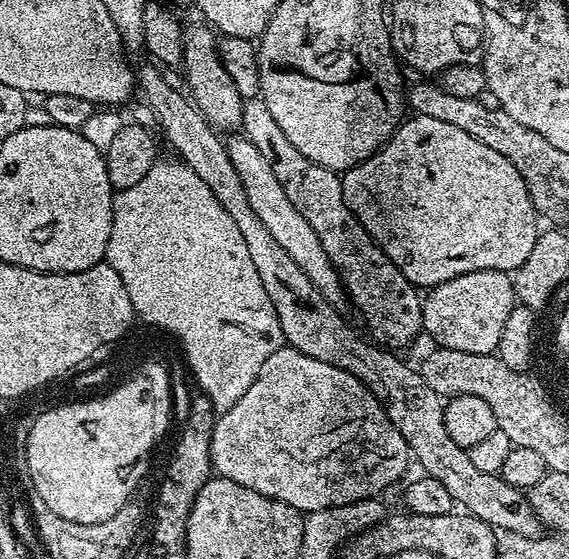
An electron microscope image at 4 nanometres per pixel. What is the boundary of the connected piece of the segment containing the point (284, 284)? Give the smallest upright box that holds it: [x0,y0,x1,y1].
[134,64,541,537]

